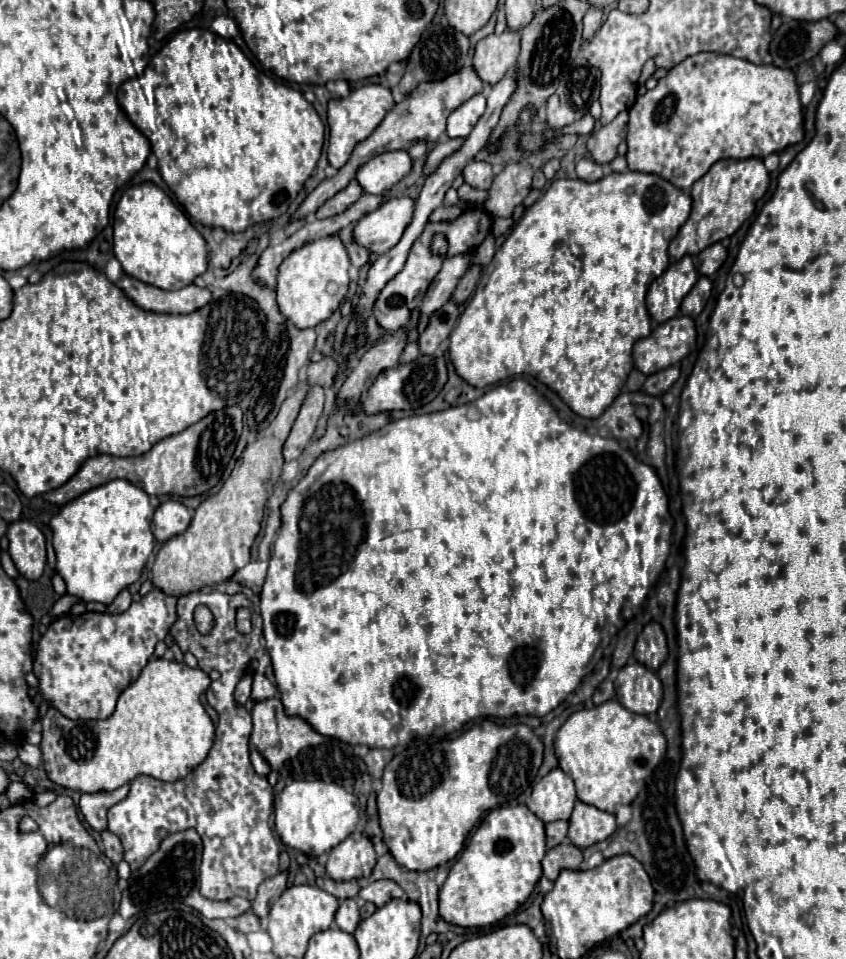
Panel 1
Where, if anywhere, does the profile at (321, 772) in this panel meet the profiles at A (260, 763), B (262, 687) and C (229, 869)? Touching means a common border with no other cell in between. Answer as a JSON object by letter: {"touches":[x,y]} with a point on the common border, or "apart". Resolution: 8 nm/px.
{"A":{"touches":[262,756]},"B":{"touches":[267,699]},"C":{"touches":[251,728]}}

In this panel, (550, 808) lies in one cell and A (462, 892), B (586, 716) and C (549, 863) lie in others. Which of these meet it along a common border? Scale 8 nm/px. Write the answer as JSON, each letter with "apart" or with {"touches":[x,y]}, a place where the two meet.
{"A":{"touches":[534,814]},"B":{"touches":[572,780]},"C":"apart"}

